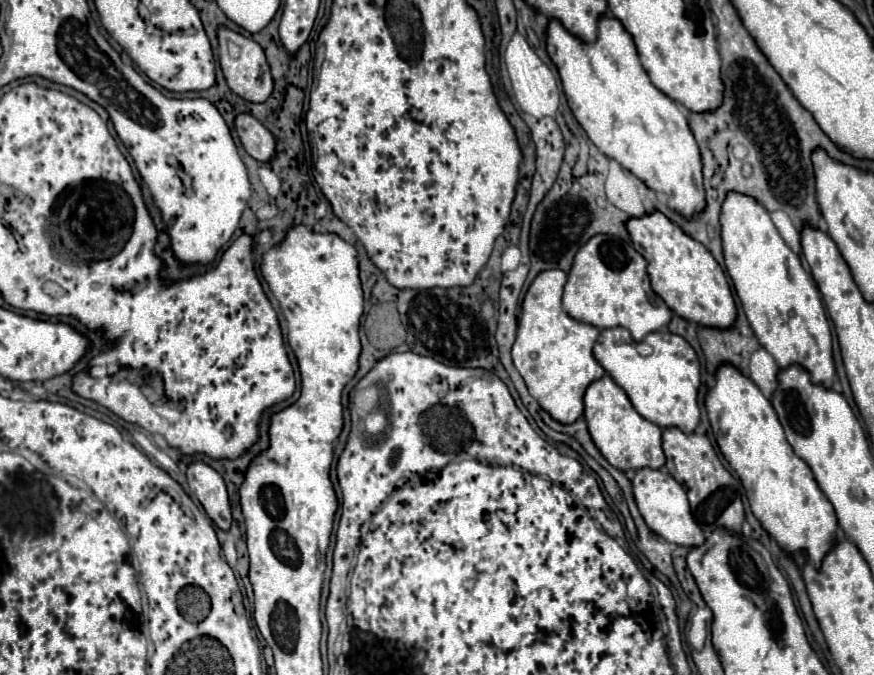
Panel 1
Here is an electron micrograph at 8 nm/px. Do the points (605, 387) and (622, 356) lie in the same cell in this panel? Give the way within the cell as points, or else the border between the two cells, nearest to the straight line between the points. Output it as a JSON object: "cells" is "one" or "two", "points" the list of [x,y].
{"cells":"two","points":[[606,374],[625,391],[635,411],[641,417],[662,428]]}

